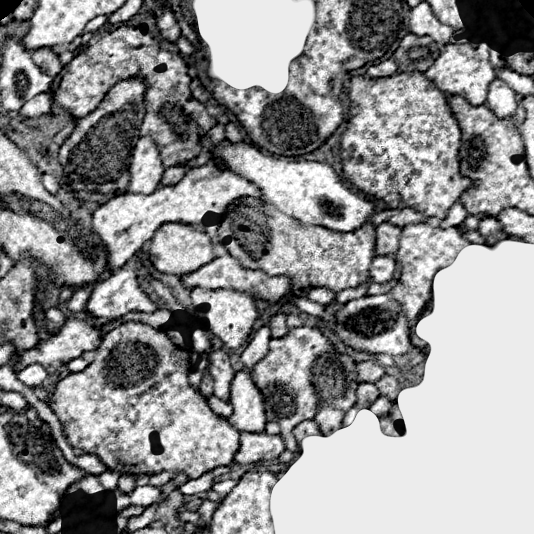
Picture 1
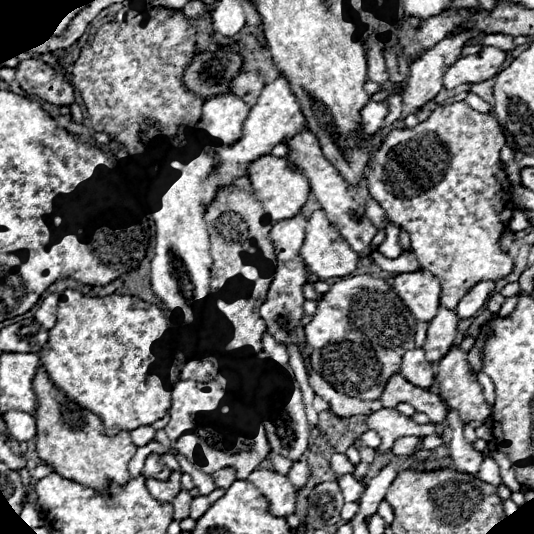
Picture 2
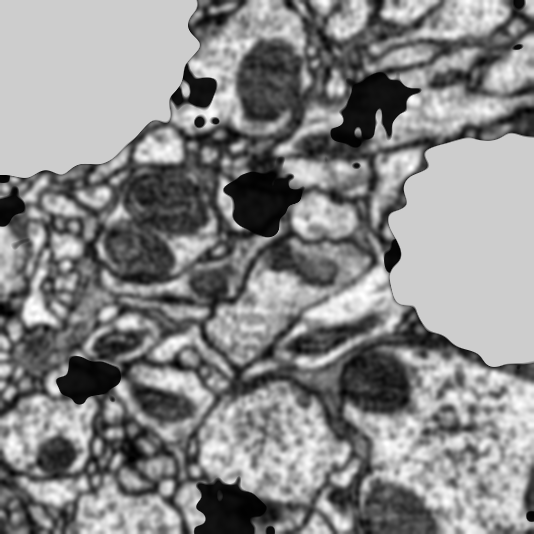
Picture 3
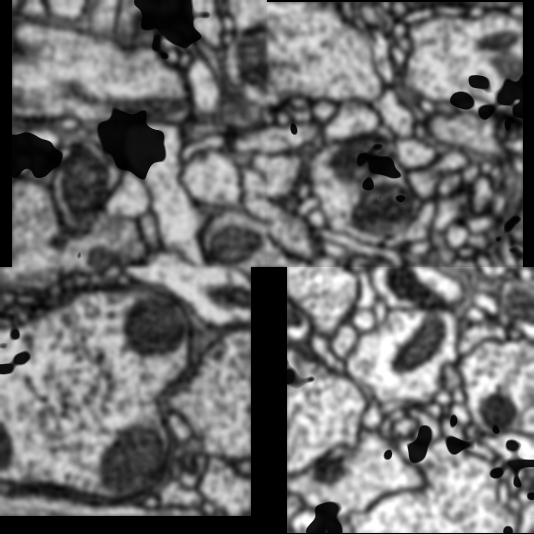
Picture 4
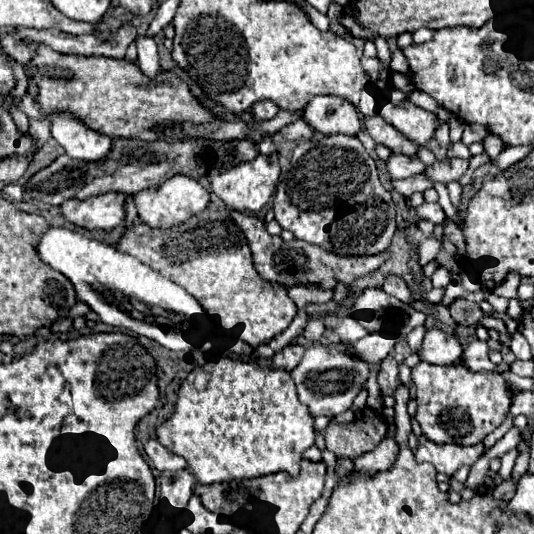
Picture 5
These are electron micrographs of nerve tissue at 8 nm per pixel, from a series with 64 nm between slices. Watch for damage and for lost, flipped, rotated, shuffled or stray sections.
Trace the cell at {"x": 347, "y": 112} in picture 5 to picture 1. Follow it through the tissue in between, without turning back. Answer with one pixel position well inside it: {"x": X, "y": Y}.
{"x": 250, "y": 415}

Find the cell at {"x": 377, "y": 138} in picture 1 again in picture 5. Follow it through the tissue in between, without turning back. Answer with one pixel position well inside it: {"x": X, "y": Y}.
{"x": 236, "y": 420}

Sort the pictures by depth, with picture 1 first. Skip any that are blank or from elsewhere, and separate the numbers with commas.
1, 4, 2, 3, 5

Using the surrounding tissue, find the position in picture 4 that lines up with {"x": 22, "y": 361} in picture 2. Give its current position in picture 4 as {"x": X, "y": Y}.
{"x": 211, "y": 473}

